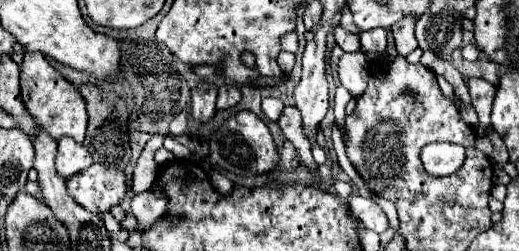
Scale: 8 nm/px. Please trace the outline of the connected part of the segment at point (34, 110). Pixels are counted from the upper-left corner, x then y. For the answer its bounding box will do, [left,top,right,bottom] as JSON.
[21,52,87,142]

